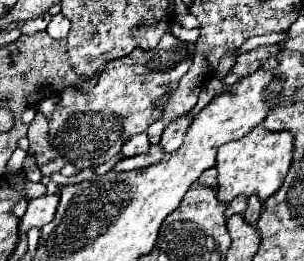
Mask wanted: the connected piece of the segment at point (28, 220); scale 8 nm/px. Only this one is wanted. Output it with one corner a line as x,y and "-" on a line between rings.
46,194
42,198
34,198
28,202
28,210
24,218
20,218
20,232
28,232
30,228
42,228
50,222
50,214
58,208
58,196

